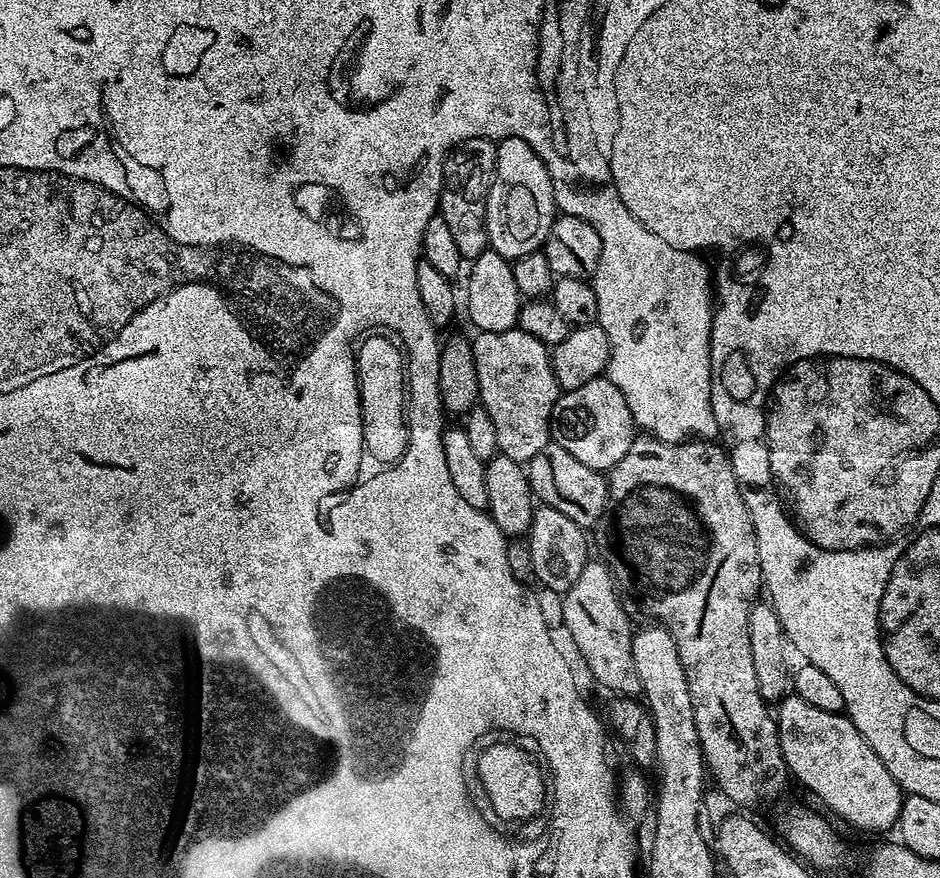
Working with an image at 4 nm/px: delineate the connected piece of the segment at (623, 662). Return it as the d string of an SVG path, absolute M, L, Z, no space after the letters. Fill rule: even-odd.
M592 558L589 559L586 566L582 566L582 574L578 574L578 582L574 582L574 586L570 586L570 590L563 593L562 600L564 600L564 605L561 606L560 612L562 615L564 615L564 628L566 631L568 631L569 638L572 639L574 643L576 643L576 648L578 651L580 651L580 656L582 659L584 659L584 664L586 667L588 667L589 674L592 675L602 687L609 688L610 691L616 692L612 694L615 694L617 697L636 698L641 695L641 690L640 679L634 670L634 654L632 653L634 627L632 628L631 622L628 621L628 612L626 609L624 609L624 604L622 601L620 601L619 594L621 595L621 593L618 591L616 579L612 576L612 571L610 571L608 565L604 563L603 559Z

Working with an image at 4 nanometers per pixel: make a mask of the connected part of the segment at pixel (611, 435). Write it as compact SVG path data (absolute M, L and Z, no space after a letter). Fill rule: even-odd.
M607 375L586 382L574 390L564 392L556 400L552 411L551 443L557 444L566 454L574 454L582 466L590 466L595 472L607 474L630 450L634 439L634 425L630 406L622 398L622 390L610 382Z

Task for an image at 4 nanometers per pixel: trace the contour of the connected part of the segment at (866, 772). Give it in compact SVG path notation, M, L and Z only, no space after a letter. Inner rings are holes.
M789 694L779 701L775 709L776 729L780 731L780 749L788 767L791 779L796 780L808 792L813 792L834 815L845 820L852 828L861 828L864 832L884 832L887 828L895 829L900 818L900 807L904 801L898 782L882 766L882 758L874 754L870 742L858 734L854 722L847 715L830 710L818 710L810 706L801 696Z

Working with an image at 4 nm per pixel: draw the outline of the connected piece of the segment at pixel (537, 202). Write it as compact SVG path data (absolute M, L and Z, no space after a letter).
M506 138L496 144L496 171L492 173L492 189L486 206L486 230L491 251L502 254L502 258L513 261L531 252L539 252L550 234L552 221L558 215L556 199L552 193L554 178L548 173L548 165L522 138Z

